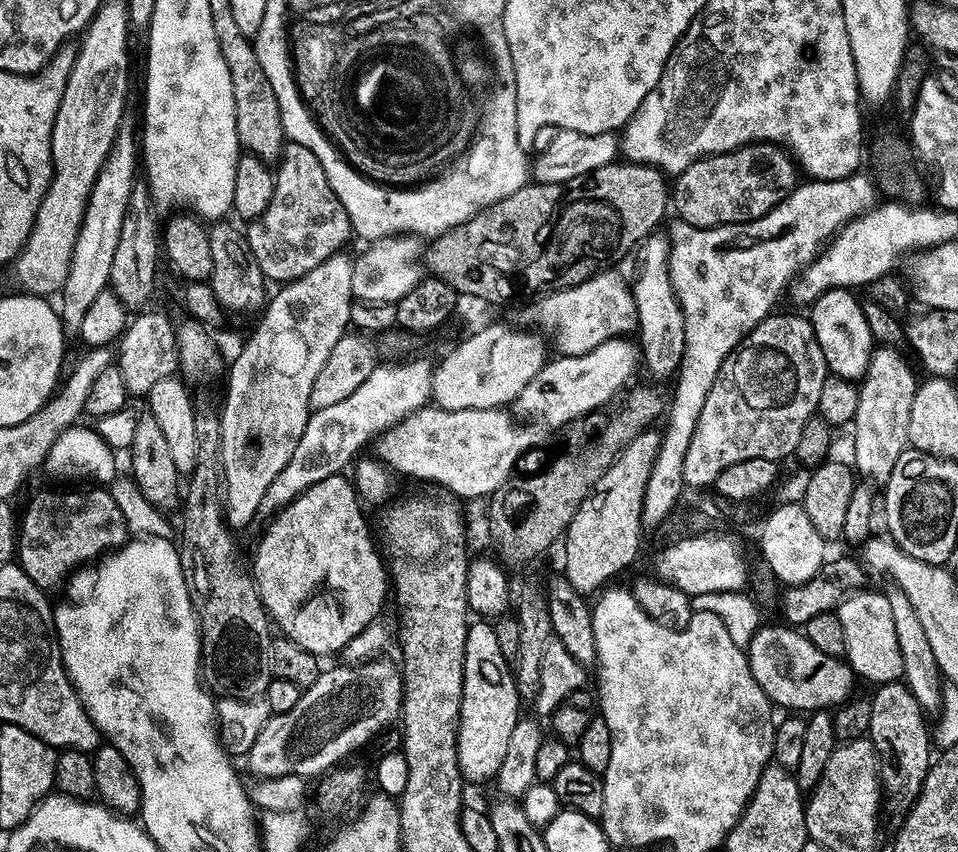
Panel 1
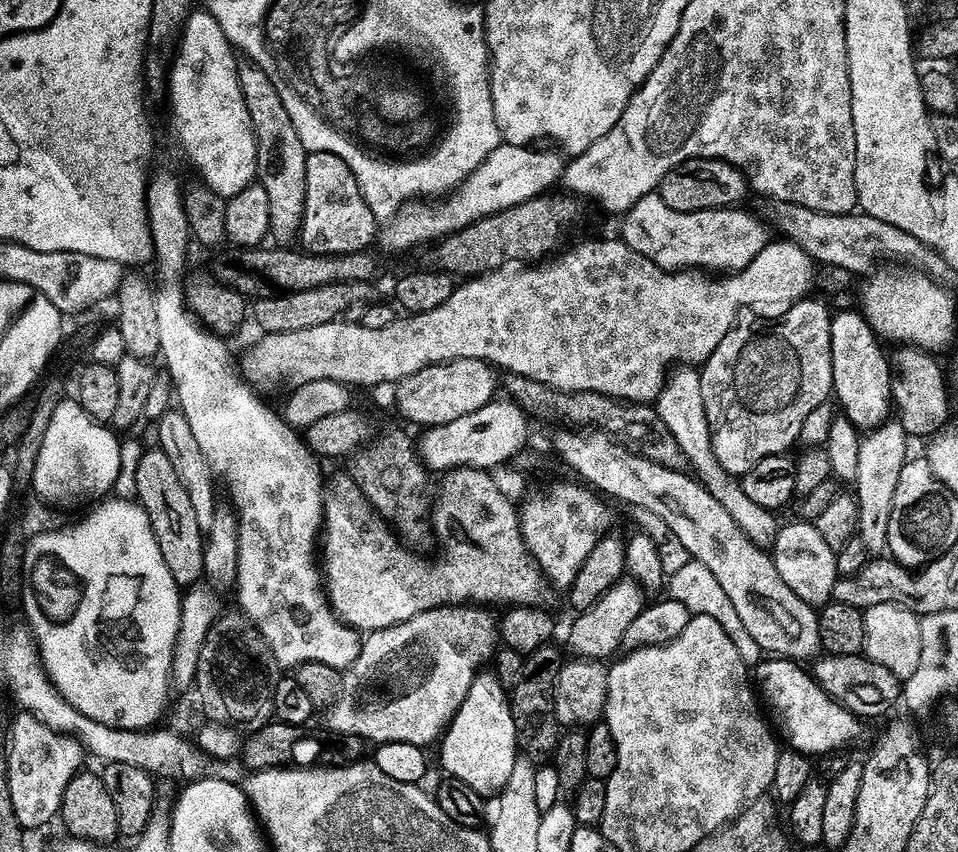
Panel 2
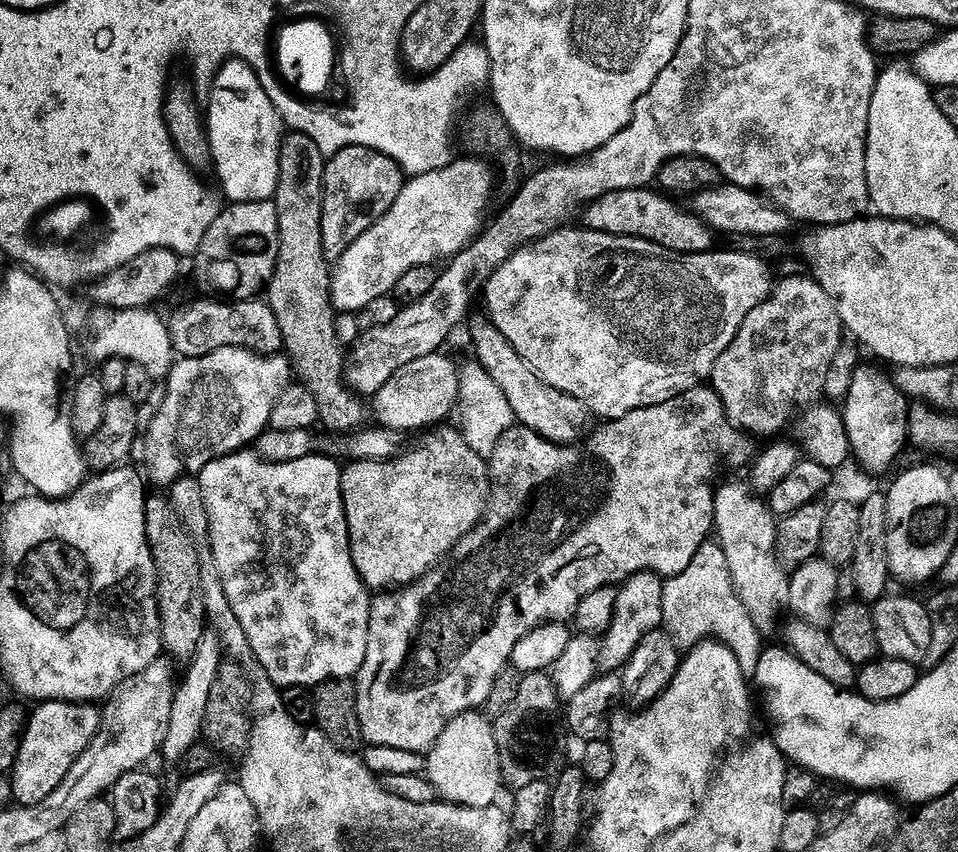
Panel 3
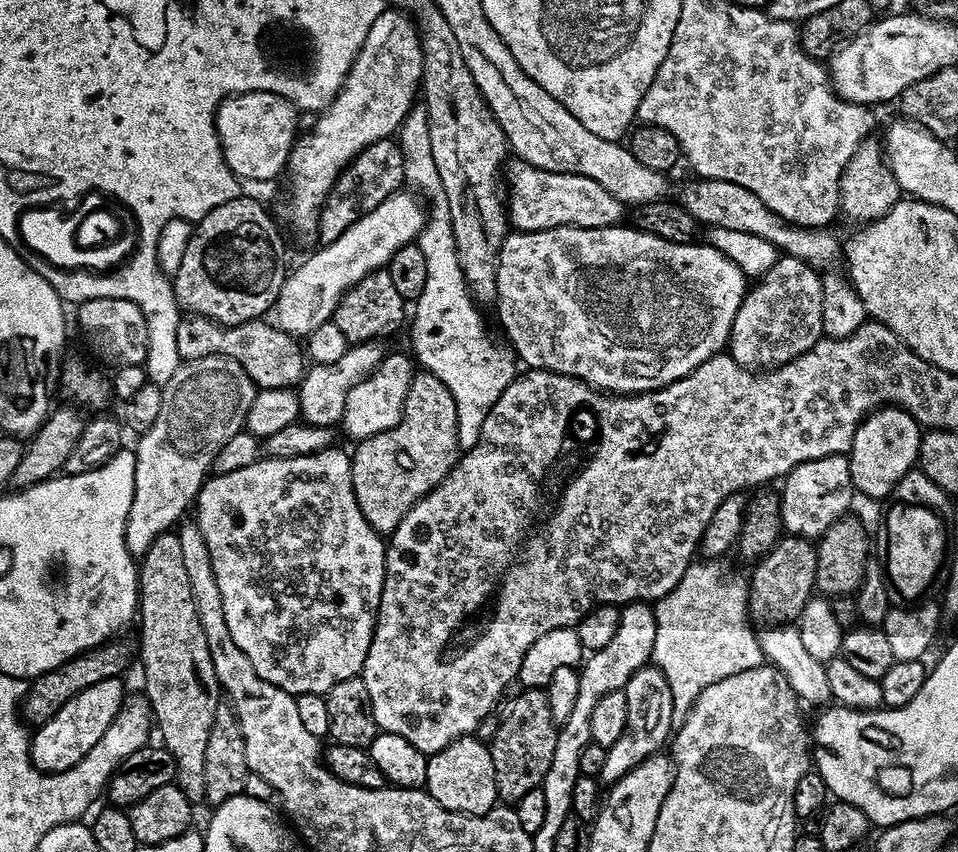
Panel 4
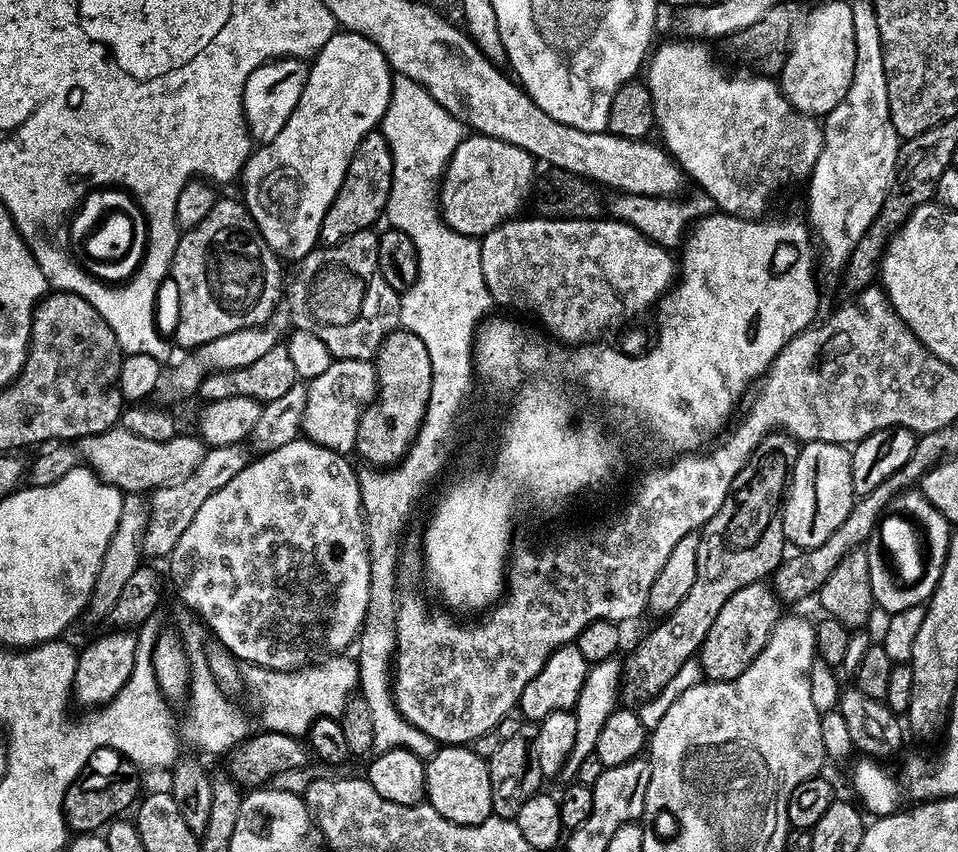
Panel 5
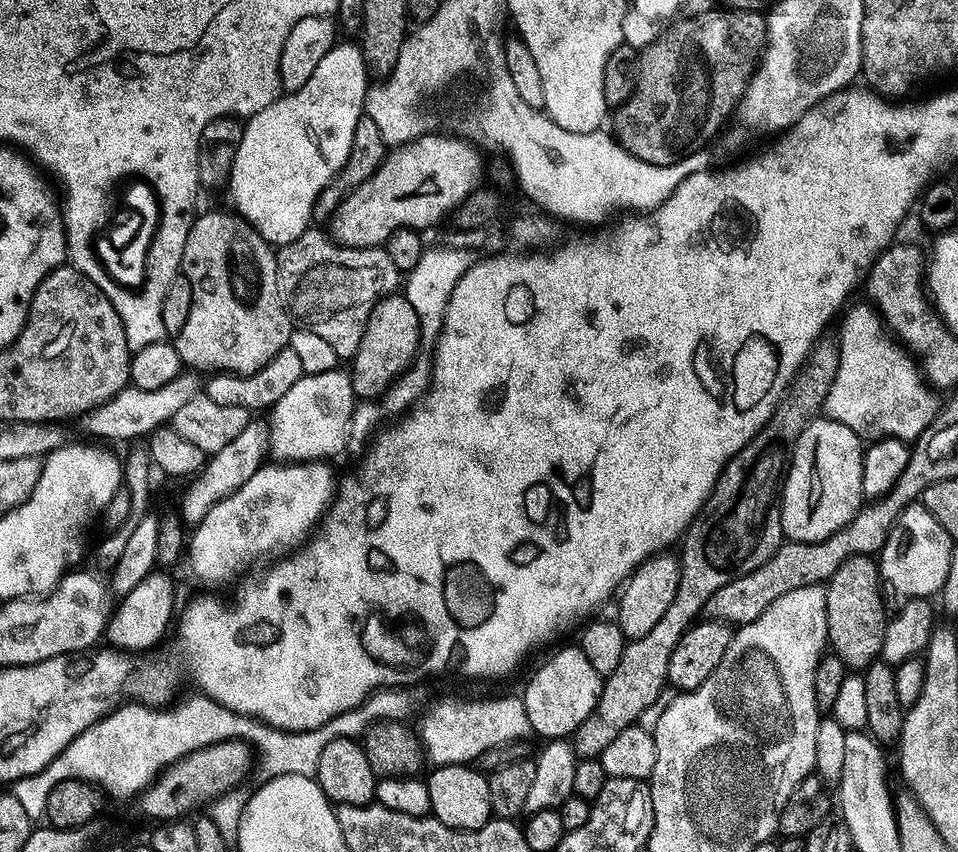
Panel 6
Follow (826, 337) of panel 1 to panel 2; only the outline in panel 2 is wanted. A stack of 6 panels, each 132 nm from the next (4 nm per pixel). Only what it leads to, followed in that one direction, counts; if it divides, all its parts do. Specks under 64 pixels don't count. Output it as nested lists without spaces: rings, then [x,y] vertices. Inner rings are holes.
[[[863,311],[856,312],[836,312],[832,318],[830,326],[830,350],[832,351],[832,391],[834,400],[844,407],[844,412],[848,415],[848,420],[852,424],[857,424],[863,430],[871,430],[883,424],[889,419],[892,402],[892,369],[889,357],[886,352],[880,349],[882,345],[881,337],[876,335],[876,331],[868,324]]]

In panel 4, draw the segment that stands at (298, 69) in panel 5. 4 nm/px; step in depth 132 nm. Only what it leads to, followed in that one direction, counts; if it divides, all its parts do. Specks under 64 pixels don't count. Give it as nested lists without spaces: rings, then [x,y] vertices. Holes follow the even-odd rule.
[[[242,92],[220,103],[216,133],[226,166],[241,181],[272,180],[288,167],[288,155],[296,143],[298,109],[273,92]]]

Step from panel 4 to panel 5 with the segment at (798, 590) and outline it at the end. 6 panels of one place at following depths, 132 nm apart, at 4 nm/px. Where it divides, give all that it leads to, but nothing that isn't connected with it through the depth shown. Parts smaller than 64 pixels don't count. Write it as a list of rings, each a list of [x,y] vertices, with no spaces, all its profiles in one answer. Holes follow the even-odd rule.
[[[768,582],[742,586],[738,594],[730,594],[726,606],[718,610],[718,618],[714,618],[714,626],[710,626],[700,647],[698,663],[701,673],[712,682],[738,678],[738,674],[742,674],[742,670],[746,670],[746,666],[750,666],[766,646],[782,615],[780,607],[782,601]]]

